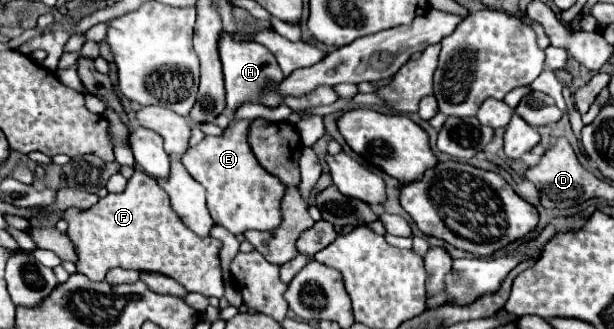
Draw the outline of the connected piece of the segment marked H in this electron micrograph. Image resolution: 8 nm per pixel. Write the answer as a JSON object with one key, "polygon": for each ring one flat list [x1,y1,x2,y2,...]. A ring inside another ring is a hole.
{"polygon":[[222,33,218,43,220,59,222,59,224,81,226,81,226,109,230,113,236,113,238,107,244,103,262,103,266,107,278,107,282,103,282,97,278,93,264,93,266,87,278,85,284,75,276,63,276,57,260,43,248,41,248,43,238,43,230,36]]}

